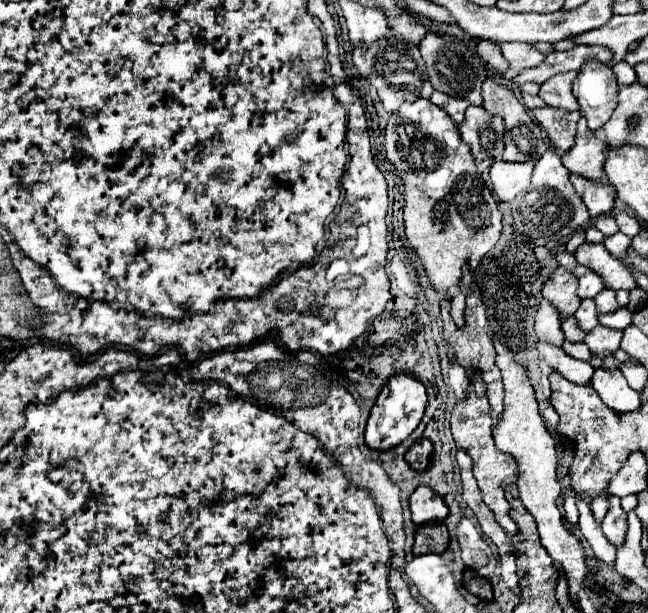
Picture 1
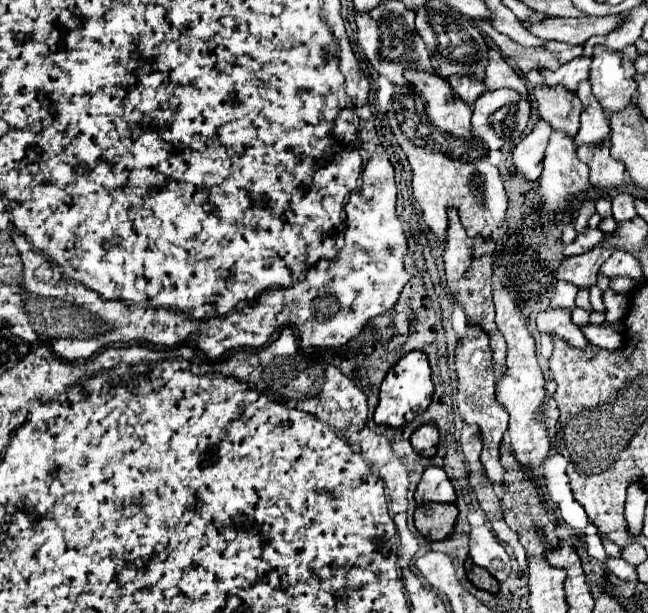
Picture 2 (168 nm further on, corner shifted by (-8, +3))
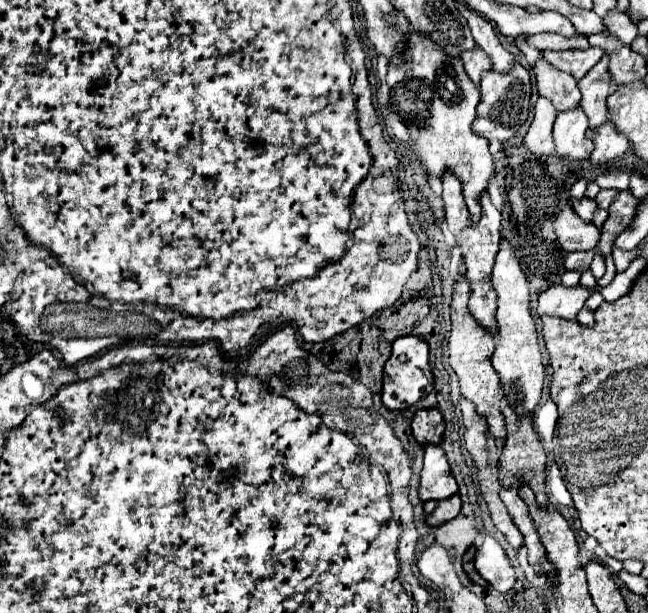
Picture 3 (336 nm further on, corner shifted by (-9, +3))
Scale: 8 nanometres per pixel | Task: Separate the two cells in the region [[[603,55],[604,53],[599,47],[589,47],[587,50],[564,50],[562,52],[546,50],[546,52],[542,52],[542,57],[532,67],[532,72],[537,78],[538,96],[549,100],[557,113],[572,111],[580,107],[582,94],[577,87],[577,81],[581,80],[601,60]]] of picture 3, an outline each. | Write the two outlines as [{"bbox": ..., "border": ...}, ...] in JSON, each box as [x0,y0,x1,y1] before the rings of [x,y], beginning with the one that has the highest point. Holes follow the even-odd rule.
[{"bbox":[542,47,603,81],"border":[[[589,47],[587,50],[564,50],[562,52],[546,50],[542,52],[542,58],[549,63],[550,67],[567,72],[577,81],[581,80],[603,55],[599,47]]]},{"bbox":[532,58,582,113],"border":[[[540,58],[532,67],[537,78],[537,89],[540,97],[549,100],[557,113],[572,111],[580,107],[582,94],[577,87],[577,80],[567,72],[550,67],[549,63]]]}]

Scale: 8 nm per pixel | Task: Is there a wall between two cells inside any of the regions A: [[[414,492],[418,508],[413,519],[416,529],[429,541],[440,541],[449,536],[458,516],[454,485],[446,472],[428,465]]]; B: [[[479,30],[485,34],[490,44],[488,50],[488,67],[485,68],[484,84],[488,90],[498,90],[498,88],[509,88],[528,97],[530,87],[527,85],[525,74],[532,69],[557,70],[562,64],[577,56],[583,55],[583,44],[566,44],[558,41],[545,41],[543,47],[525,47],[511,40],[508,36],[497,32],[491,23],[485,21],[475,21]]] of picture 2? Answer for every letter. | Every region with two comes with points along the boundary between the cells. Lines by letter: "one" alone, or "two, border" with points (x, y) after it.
A: two, border (455, 503), (425, 501), (418, 505)
B: two, border (490, 46), (493, 45), (523, 76)

